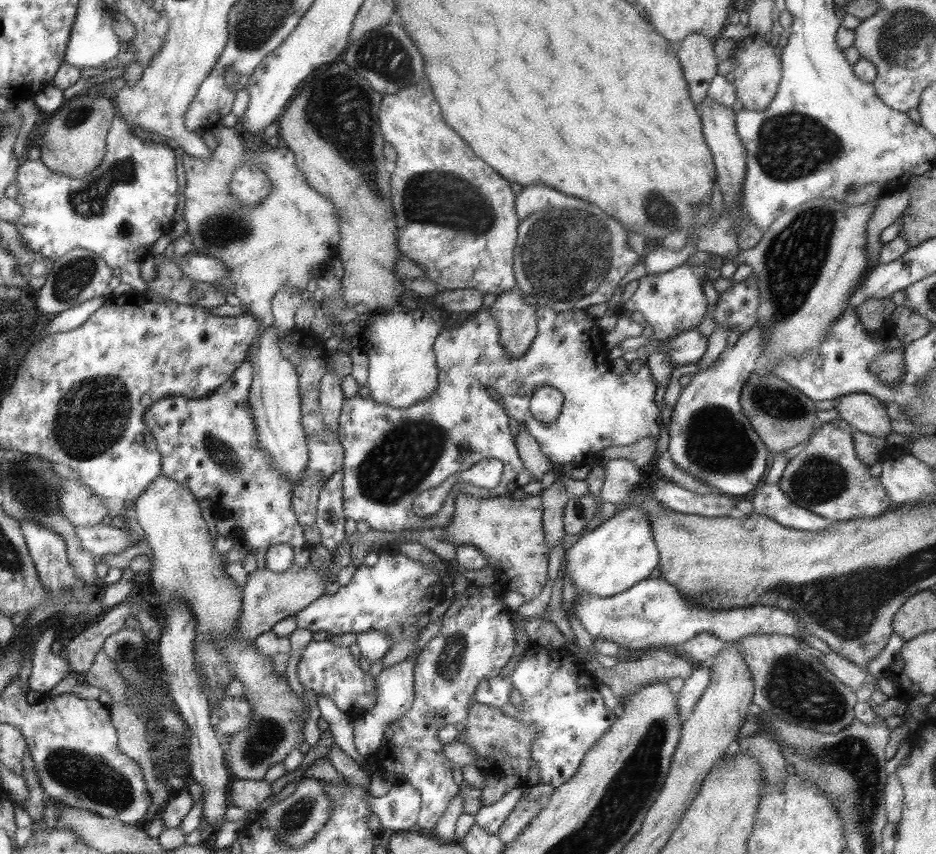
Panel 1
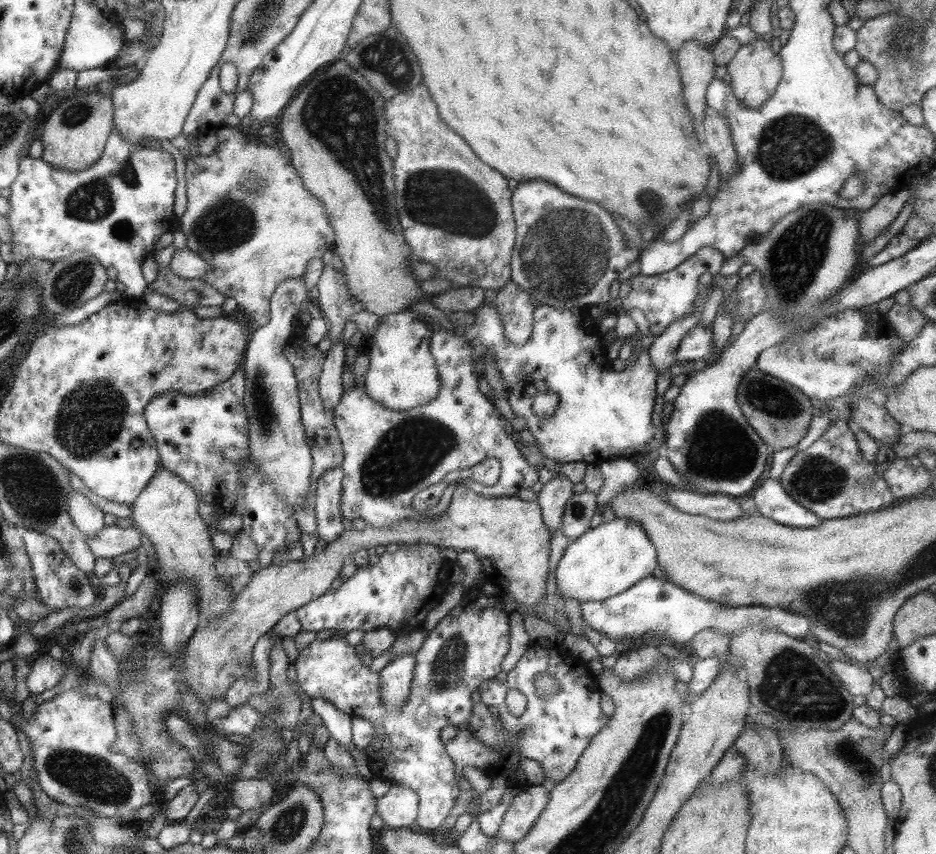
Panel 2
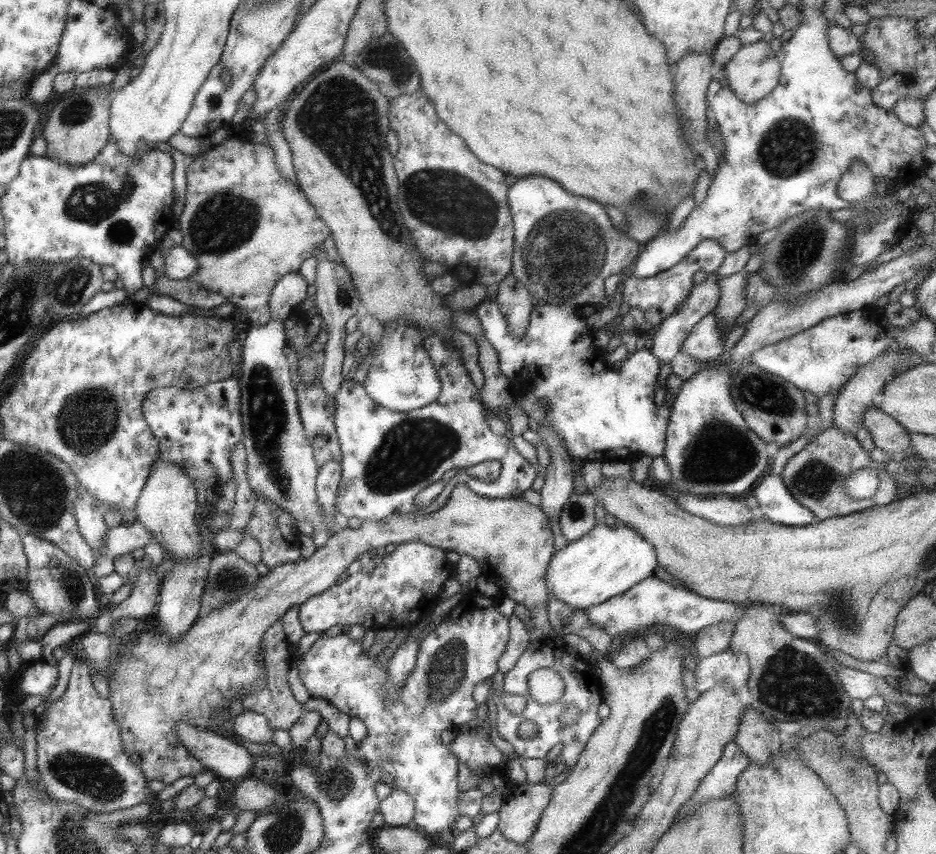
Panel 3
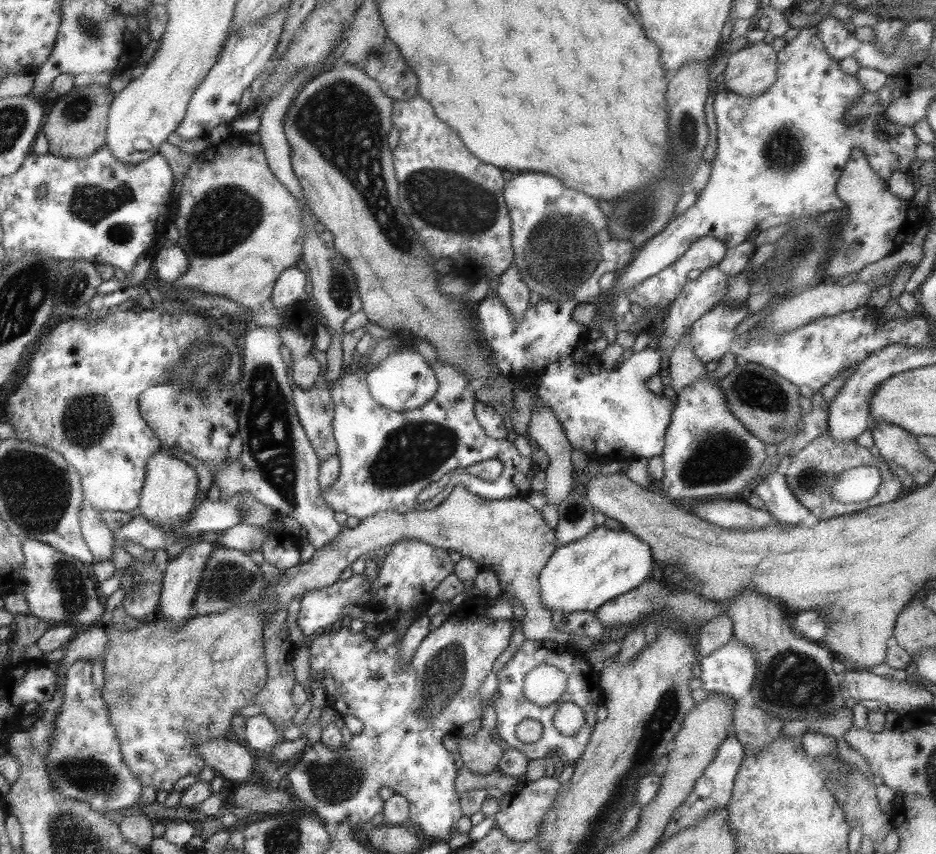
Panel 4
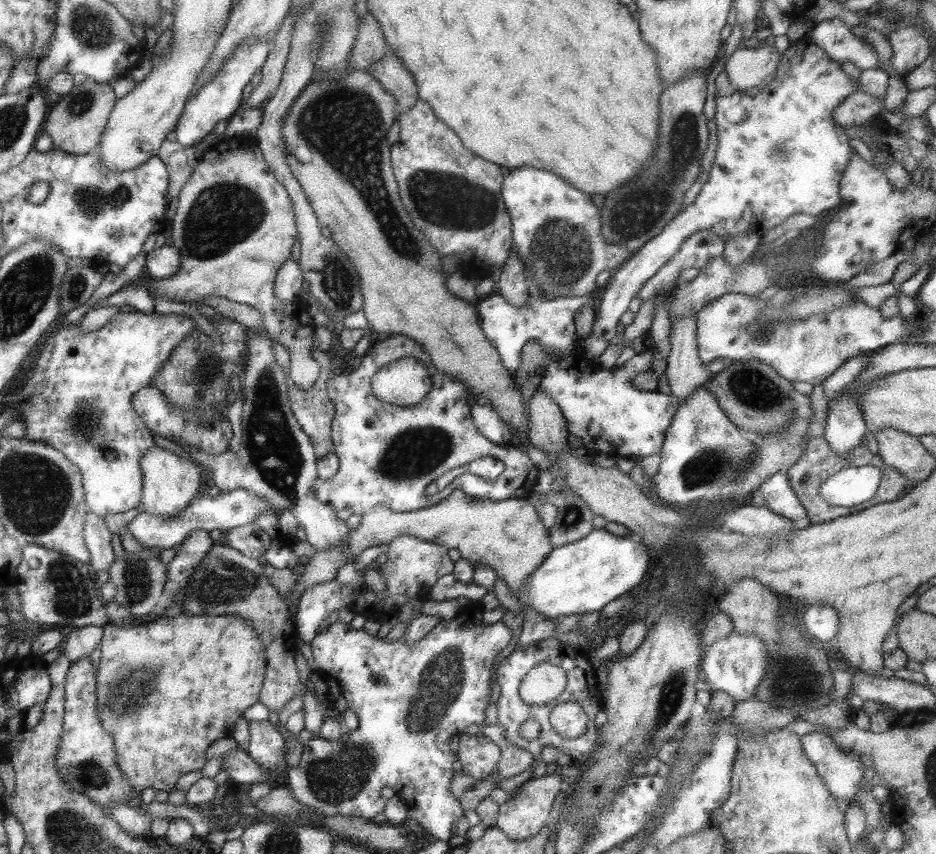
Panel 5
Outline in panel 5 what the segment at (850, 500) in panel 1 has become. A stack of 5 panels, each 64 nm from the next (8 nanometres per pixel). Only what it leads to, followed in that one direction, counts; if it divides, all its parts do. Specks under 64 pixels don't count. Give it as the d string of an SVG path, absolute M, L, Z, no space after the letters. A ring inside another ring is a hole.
M807 438L807 442L805 442L805 452L795 460L795 464L793 464L789 470L785 470L785 474L787 474L787 480L789 480L791 490L795 492L795 496L797 496L799 502L801 502L801 506L805 508L805 512L807 512L811 524L831 522L831 520L835 520L835 518L839 518L839 516L849 516L849 514L853 514L853 512L861 512L861 510L871 508L871 506L875 506L875 504L895 502L895 500L901 496L901 492L903 492L903 488L905 488L905 484L907 484L907 478L903 478L901 472L897 472L895 468L883 464L875 454L871 454L871 452L867 450L867 446L859 444L859 446L851 448L849 452L845 452L843 456L839 456L839 454L835 454L835 452L829 448L829 444L827 444L825 438ZM871 464L881 470L881 482L879 482L879 488L877 488L877 492L875 492L875 496L873 496L871 500L867 500L867 502L863 502L863 504L857 504L857 506L851 506L851 508L843 508L843 506L831 506L831 504L827 504L827 502L819 496L819 486L821 486L829 476L833 476L835 472L839 472L839 470L843 470L843 468L871 466Z

